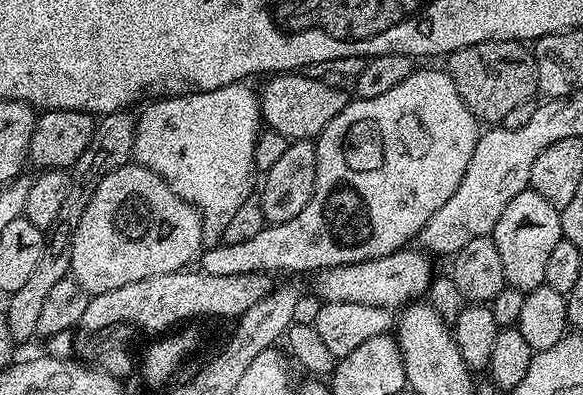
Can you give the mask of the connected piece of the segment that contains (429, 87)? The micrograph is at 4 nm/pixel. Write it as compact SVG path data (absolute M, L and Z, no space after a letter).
M416 68L409 75L409 79L397 83L397 87L385 91L385 95L377 95L377 99L348 100L347 106L319 132L315 141L317 179L313 183L313 195L309 199L309 203L305 203L305 211L301 211L301 215L289 219L289 223L268 224L264 229L257 232L253 239L249 239L248 242L243 242L240 245L220 243L204 248L197 258L198 272L205 275L241 275L242 273L263 273L264 271L271 271L267 269L276 269L279 273L312 272L311 274L314 274L316 271L332 269L338 265L352 265L358 261L384 257L397 252L398 249L410 246L418 238L419 233L425 227L425 223L429 223L433 211L437 211L437 207L442 207L445 204L445 199L449 199L449 195L453 195L453 191L457 191L457 183L461 183L461 179L465 175L465 167L469 167L469 159L473 159L473 147L477 147L480 132L481 129L475 116L469 111L469 107L465 107L461 95L457 95L457 87L453 87L450 75L442 68Z

